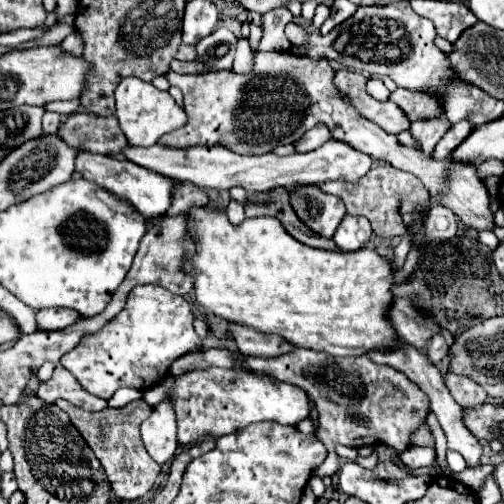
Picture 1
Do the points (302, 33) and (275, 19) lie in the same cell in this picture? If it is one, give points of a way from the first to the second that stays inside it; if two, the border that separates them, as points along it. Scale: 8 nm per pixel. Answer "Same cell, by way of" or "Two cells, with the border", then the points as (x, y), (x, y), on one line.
Two cells, with the border (292, 22), (290, 22), (285, 27), (285, 33), (288, 37), (288, 40), (293, 44), (293, 47)

